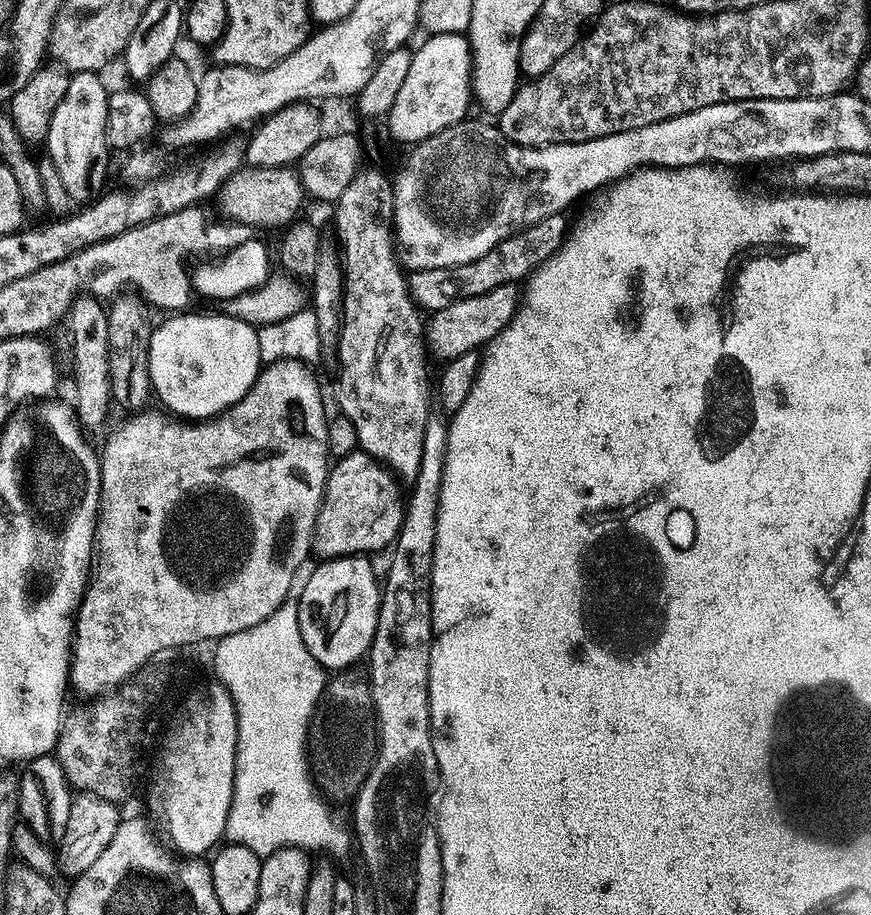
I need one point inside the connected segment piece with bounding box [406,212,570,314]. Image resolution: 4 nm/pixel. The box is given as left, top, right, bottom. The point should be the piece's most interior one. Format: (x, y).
(516, 257)

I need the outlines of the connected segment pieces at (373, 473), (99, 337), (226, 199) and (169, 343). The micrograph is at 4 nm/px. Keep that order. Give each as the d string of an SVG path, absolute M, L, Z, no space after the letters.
M363 450L339 457L328 473L324 501L320 503L316 528L312 531L315 555L335 558L373 554L379 548L387 549L400 535L400 523L404 521L406 504L402 494L400 498L399 486L397 477Z
M80 294L66 313L68 330L72 334L72 352L76 358L76 404L74 412L85 429L94 430L94 422L109 419L108 404L112 395L108 376L108 311L96 296Z
M244 166L225 180L214 197L225 221L257 228L283 229L301 215L306 193L297 173L291 167L256 168Z
M180 312L177 314L169 315L168 320L164 321L160 326L159 324L153 329L151 342L149 344L149 378L150 385L155 397L158 396L159 400L165 405L162 405L167 411L173 415L187 418L190 420L205 420L217 416L241 400L242 397L249 392L250 386L253 385L257 378L257 374L262 367L262 360L260 356L260 348L258 348L258 331L255 325L242 322L241 319L230 318L223 312L217 314L188 314L189 312Z

